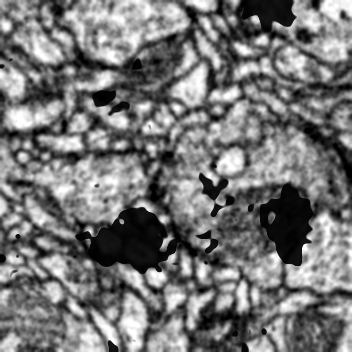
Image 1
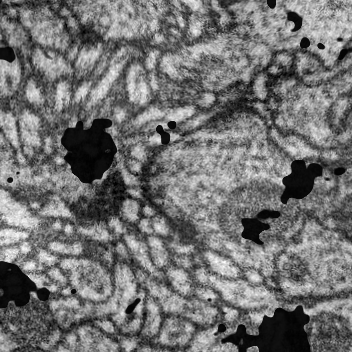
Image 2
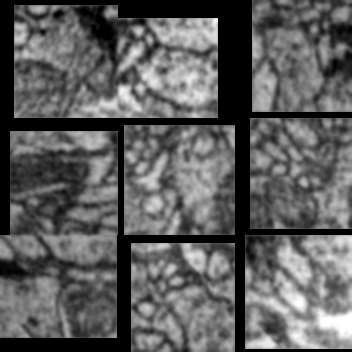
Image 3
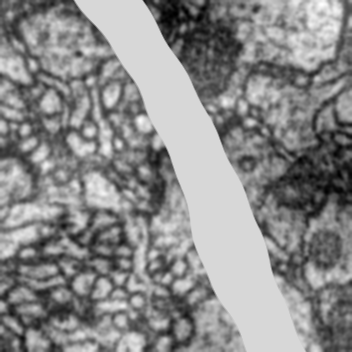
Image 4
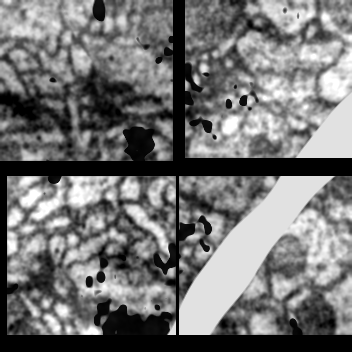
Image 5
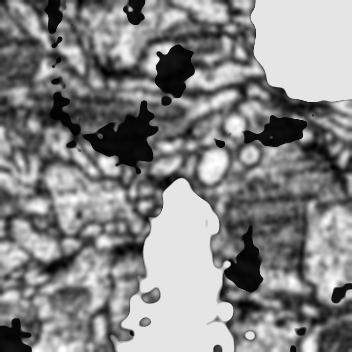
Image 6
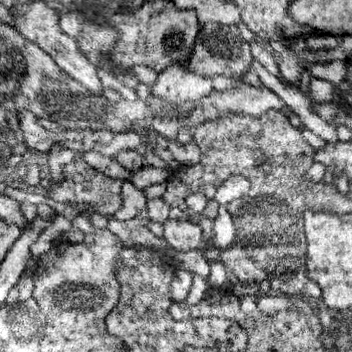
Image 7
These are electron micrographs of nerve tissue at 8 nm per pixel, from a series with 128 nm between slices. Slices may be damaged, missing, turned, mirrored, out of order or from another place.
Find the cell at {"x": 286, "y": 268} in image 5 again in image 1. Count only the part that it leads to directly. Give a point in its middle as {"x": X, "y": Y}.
{"x": 332, "y": 257}

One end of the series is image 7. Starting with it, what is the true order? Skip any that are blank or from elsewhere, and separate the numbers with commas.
7, 6, 3, 1, 2, 4, 5

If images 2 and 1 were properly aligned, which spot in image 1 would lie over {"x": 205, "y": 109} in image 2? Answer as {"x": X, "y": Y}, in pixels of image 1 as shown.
{"x": 204, "y": 113}

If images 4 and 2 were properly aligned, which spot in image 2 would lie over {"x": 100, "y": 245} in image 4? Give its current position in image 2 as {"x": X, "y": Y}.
{"x": 121, "y": 216}

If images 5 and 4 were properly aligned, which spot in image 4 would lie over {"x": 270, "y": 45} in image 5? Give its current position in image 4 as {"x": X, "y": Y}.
{"x": 276, "y": 88}

